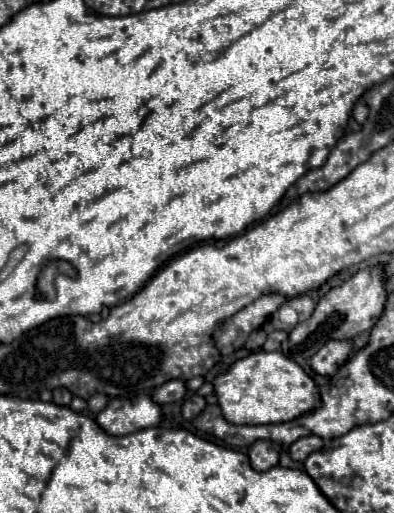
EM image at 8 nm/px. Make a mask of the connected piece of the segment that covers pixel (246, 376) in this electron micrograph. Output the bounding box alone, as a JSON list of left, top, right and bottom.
[215,351,319,425]

